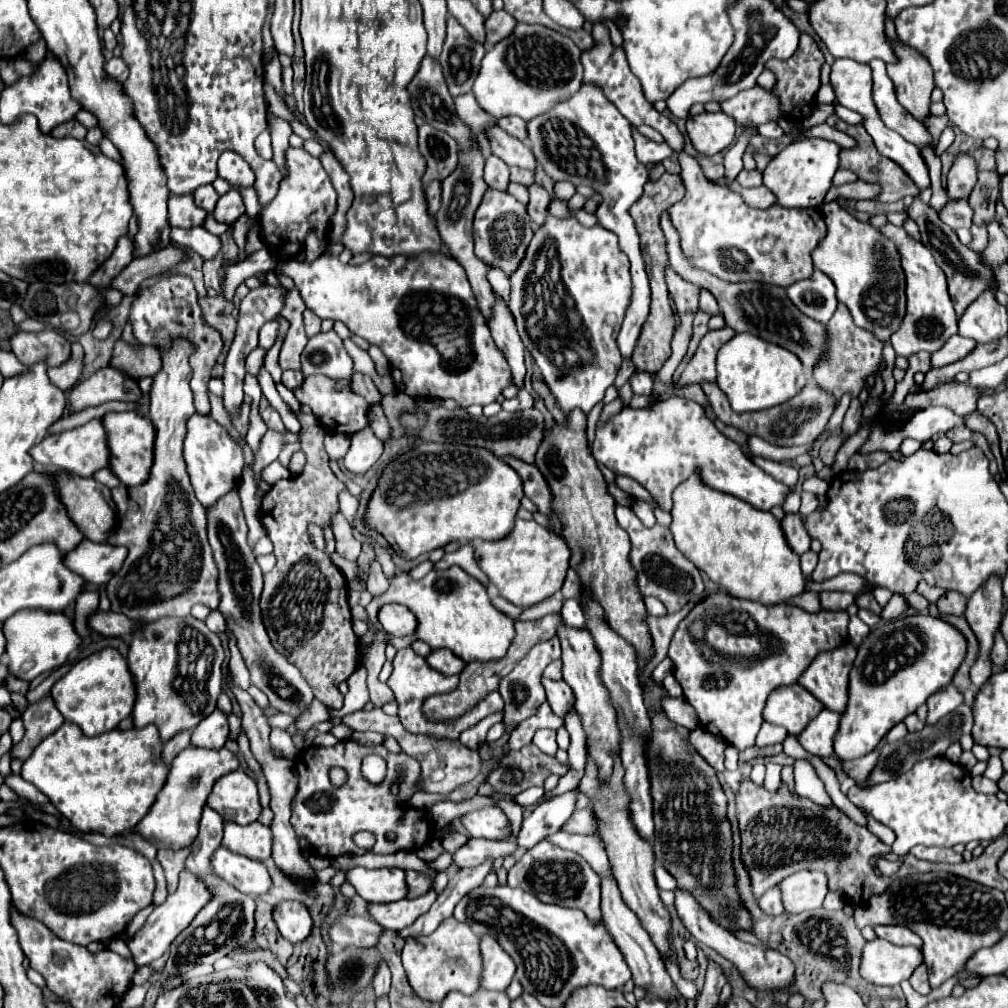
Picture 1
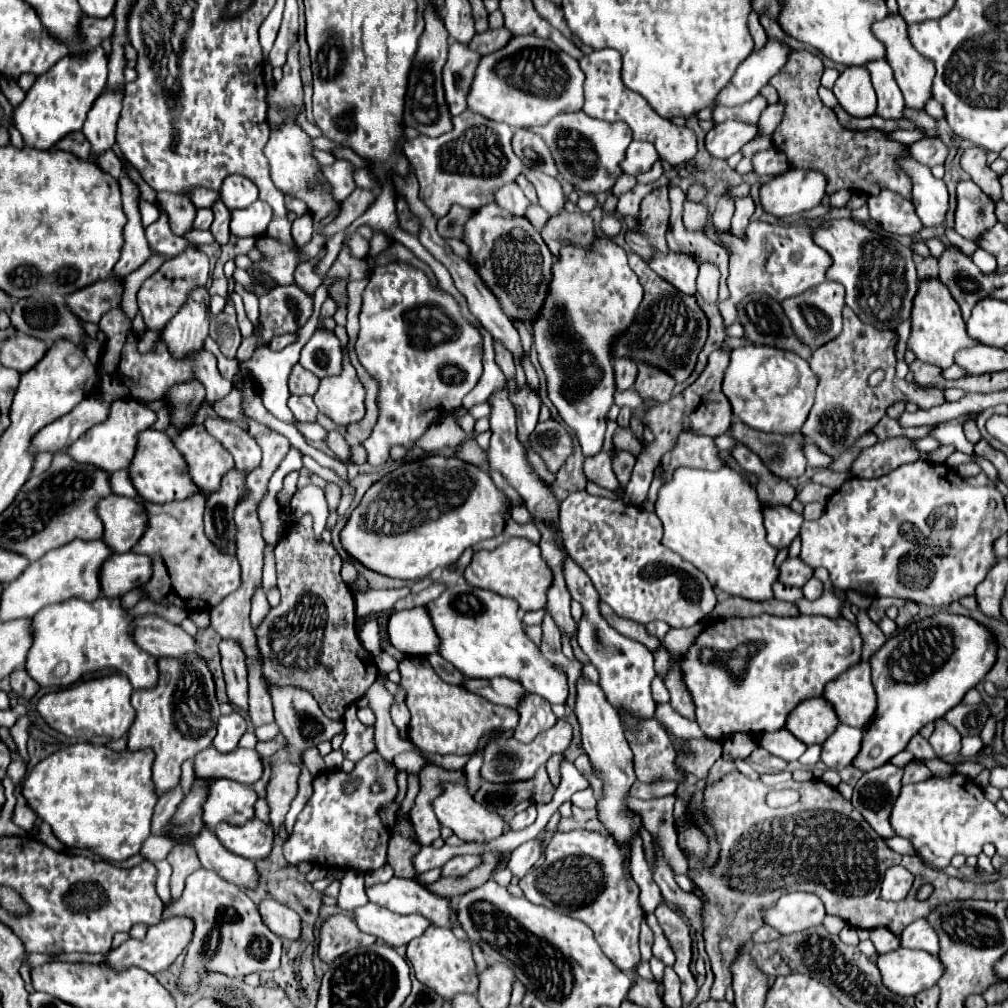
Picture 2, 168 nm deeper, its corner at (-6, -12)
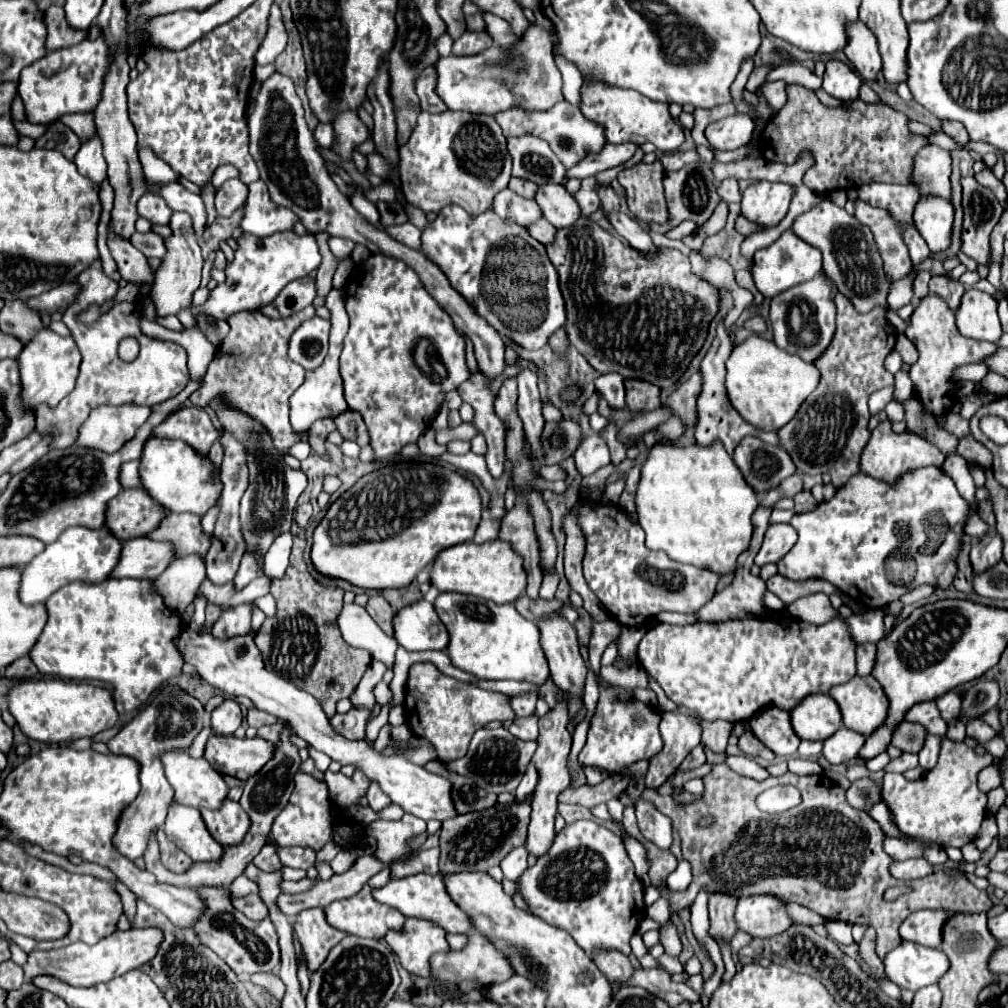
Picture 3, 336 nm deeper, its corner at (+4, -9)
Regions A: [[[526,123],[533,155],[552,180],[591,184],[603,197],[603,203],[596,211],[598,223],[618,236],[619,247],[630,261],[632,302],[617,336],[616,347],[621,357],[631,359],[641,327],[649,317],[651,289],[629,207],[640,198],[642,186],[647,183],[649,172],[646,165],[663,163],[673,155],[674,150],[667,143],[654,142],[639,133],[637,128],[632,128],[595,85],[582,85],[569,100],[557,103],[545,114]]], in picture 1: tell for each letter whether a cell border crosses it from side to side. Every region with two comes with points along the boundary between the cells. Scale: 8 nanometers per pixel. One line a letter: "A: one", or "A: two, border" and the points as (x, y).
A: two, border (633, 128), (631, 130), (633, 153), (645, 165)

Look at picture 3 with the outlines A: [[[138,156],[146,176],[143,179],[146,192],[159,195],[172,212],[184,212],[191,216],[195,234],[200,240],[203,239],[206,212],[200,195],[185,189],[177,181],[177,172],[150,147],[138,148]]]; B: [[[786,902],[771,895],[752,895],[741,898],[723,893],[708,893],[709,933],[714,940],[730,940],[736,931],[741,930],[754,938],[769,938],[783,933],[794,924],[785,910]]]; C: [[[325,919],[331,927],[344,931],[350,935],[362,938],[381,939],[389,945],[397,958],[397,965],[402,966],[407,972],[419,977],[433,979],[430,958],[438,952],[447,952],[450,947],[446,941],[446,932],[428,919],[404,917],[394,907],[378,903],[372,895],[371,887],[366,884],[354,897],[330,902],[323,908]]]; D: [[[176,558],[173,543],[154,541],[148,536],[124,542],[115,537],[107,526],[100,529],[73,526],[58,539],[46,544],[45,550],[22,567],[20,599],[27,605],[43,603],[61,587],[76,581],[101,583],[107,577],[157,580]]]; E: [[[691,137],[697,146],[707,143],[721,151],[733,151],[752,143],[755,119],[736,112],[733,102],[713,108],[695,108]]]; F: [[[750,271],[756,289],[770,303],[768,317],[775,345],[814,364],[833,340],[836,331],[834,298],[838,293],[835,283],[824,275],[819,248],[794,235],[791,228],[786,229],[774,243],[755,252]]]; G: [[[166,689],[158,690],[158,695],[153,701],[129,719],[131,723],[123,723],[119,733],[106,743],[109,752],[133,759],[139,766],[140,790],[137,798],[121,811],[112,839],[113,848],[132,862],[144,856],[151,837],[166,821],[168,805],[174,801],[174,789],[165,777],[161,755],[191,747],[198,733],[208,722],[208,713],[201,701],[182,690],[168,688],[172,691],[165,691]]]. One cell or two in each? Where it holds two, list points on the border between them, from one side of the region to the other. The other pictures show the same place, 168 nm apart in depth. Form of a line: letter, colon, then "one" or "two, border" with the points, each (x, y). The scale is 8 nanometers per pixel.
A: two, border (145, 178), (153, 183), (170, 180), (176, 181)
B: two, border (738, 898), (733, 914), (737, 930)
C: two, border (406, 918), (399, 930), (391, 929), (384, 937)
D: two, border (123, 542), (119, 558), (110, 572), (111, 575)
E: two, border (736, 112), (712, 121), (703, 131), (705, 142)
F: two, border (822, 272), (794, 285), (767, 299)
G: one

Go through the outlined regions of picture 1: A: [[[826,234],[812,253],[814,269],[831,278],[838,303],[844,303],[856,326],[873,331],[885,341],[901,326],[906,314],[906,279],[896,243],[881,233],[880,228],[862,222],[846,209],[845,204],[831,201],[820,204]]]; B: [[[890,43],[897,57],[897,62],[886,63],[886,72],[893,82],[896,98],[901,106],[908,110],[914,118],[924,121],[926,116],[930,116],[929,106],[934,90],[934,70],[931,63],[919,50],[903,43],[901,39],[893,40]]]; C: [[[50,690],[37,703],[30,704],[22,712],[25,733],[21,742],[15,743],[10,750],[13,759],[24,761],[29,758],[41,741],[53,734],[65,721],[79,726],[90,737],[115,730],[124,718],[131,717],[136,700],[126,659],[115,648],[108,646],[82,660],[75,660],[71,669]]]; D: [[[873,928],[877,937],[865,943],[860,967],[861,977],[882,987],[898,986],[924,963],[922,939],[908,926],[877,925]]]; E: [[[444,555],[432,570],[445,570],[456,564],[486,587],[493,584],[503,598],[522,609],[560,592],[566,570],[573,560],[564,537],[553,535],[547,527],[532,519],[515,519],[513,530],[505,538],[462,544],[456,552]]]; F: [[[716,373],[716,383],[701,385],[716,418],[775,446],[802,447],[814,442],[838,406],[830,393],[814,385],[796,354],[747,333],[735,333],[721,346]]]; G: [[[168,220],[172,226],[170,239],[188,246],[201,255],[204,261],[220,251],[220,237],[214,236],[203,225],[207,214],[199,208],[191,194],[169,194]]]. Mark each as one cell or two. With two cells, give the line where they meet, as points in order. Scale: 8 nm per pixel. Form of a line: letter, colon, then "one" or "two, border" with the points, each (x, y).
A: one
B: one
C: two, border (49, 693), (55, 708), (66, 720)
D: two, border (877, 937), (887, 939), (896, 945), (914, 945), (921, 949)
E: two, border (473, 544), (473, 555), (476, 564), (490, 582)
F: two, border (809, 379), (791, 399), (771, 408), (742, 413), (737, 413), (729, 405), (716, 382)
G: two, border (201, 226), (197, 225), (187, 228), (172, 227)

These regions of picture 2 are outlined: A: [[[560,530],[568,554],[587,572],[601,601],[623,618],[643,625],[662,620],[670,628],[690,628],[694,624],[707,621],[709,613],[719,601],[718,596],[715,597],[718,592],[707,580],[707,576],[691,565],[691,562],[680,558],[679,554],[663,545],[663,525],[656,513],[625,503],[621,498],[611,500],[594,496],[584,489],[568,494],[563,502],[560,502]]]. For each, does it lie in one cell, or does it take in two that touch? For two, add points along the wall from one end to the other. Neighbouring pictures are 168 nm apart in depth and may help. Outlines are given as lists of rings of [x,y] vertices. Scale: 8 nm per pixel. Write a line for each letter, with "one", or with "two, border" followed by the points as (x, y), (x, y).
A: one

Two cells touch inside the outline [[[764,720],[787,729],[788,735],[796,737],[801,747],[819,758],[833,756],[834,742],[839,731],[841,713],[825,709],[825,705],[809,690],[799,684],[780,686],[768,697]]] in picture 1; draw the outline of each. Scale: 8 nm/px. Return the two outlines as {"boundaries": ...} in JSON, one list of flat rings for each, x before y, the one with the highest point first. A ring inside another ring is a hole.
{"boundaries":[[[799,684,780,686,768,697,764,720,787,729,788,735,799,737,825,705]],[[823,709,796,737,801,747,819,758,833,756,834,742,839,731,841,713]]]}

